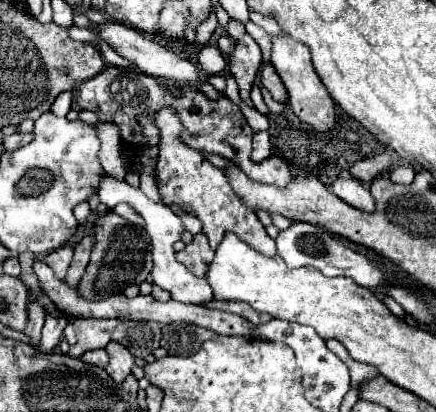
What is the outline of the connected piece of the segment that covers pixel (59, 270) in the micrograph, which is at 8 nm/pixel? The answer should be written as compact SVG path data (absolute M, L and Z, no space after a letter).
M66 245L66 247L60 247L60 249L52 251L50 255L40 257L40 261L46 263L54 271L54 275L58 279L64 279L66 277L66 269L70 267L70 261L72 261L72 253L74 253L74 245Z

